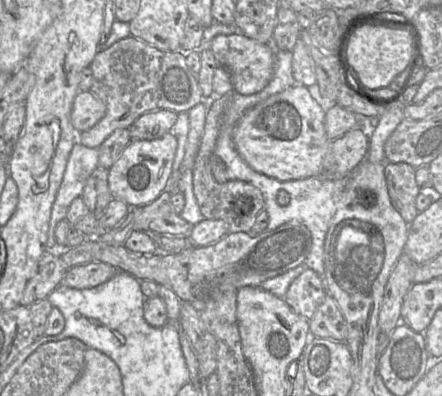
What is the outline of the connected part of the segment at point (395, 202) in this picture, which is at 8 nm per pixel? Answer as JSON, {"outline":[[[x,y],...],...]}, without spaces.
{"outline":[[[402,162],[386,163],[384,167],[391,203],[407,224],[411,224],[419,213],[416,198],[420,187],[415,179],[415,170],[413,166]]]}

